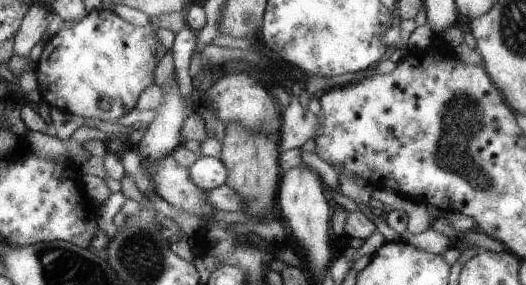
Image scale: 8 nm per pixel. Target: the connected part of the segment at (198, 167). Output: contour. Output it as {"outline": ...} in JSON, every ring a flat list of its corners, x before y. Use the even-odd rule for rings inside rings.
{"outline":[[201,156,188,170,194,184,202,190,212,190,229,181,229,168,218,158]]}

